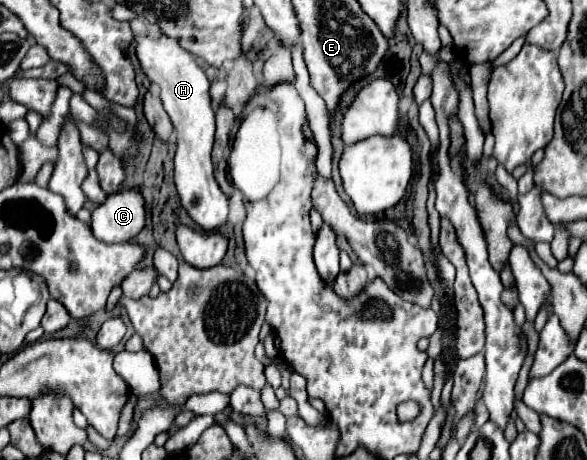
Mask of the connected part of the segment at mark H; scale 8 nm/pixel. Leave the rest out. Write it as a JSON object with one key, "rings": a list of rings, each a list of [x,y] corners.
{"rings":[[[160,33],[160,37],[156,39],[136,37],[136,57],[150,83],[160,87],[160,99],[176,129],[178,149],[174,159],[174,183],[182,207],[204,231],[216,231],[220,225],[228,223],[228,197],[214,179],[210,159],[216,133],[216,117],[208,95],[210,83],[196,63],[196,57],[190,51],[182,49],[178,39],[172,39],[164,33]]]}

